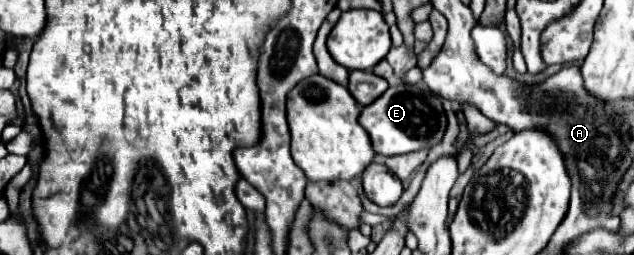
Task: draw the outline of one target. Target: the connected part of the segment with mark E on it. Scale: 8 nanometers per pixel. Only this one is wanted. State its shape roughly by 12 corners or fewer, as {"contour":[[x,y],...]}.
{"contour":[[399,84],[365,106],[359,124],[379,156],[441,142],[441,98]]}

